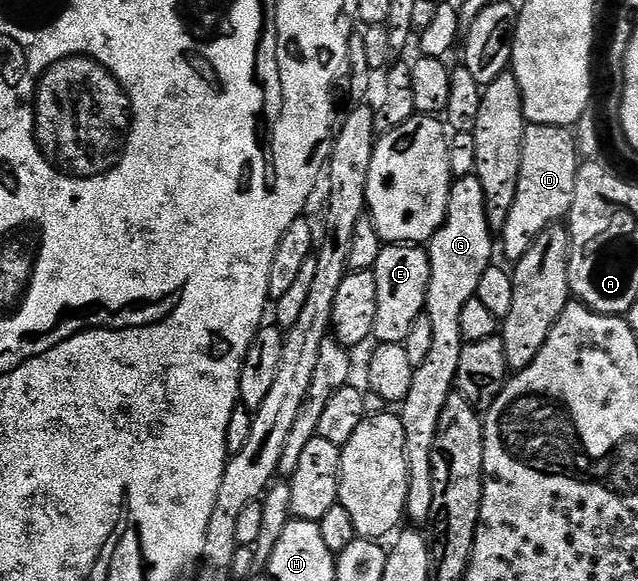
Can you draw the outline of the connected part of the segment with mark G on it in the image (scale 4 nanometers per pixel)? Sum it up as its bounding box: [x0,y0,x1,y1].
[398,174,494,524]

